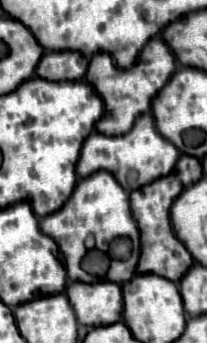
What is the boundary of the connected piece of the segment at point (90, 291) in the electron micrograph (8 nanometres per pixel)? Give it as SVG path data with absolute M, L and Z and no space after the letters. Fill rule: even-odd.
M73 281L67 287L67 299L85 327L107 327L121 321L123 315L123 293L121 285L111 281L81 283Z

